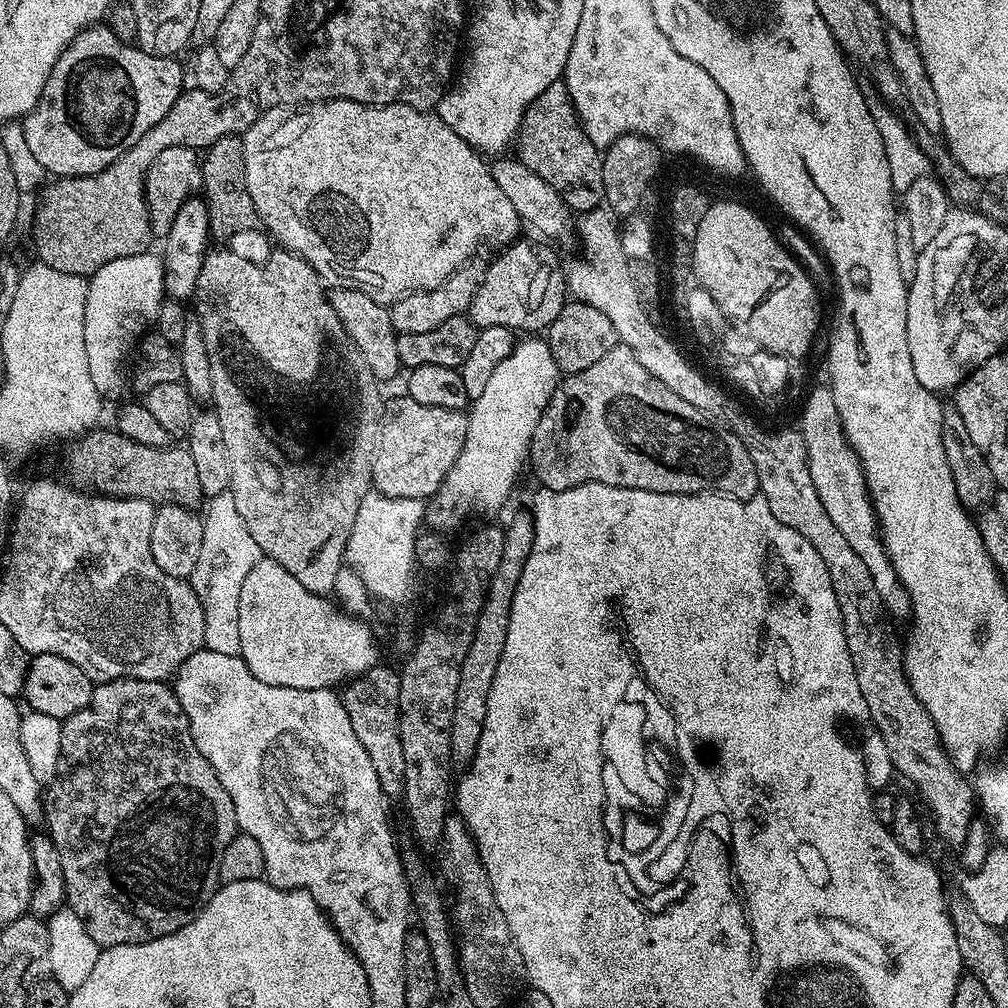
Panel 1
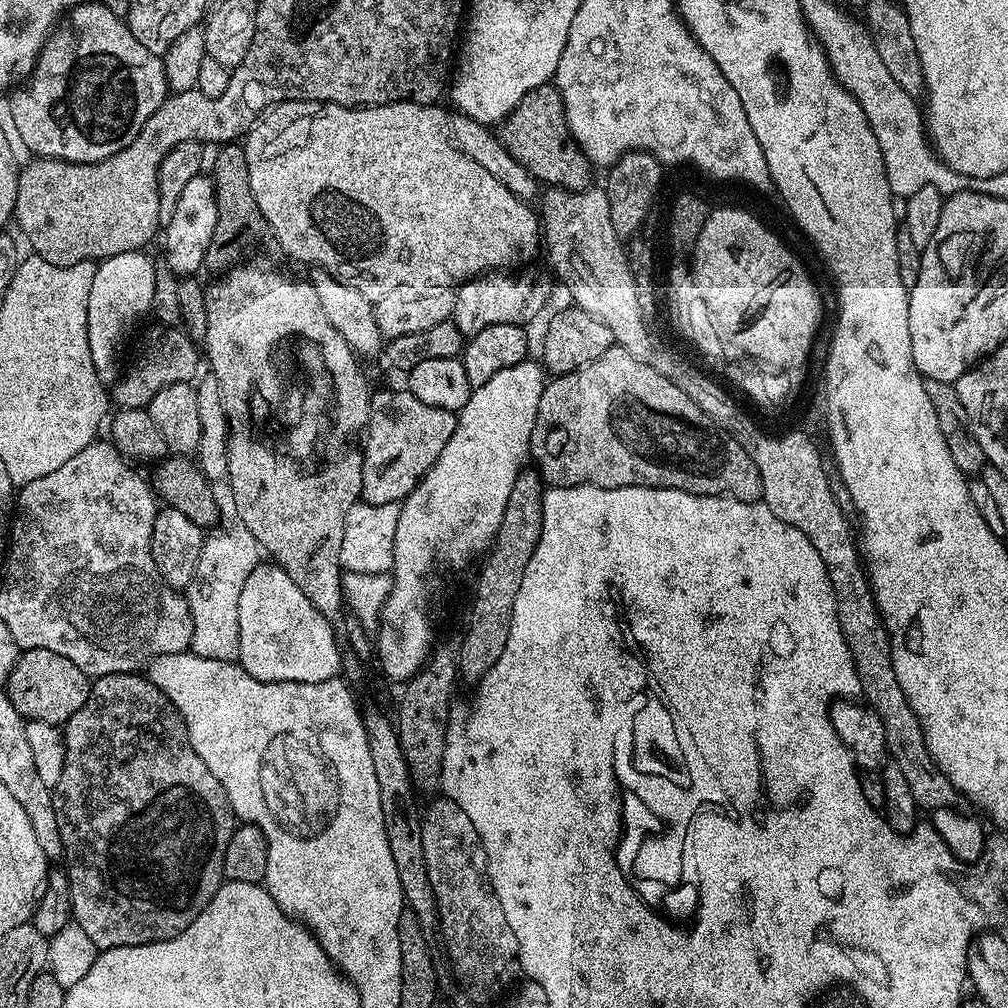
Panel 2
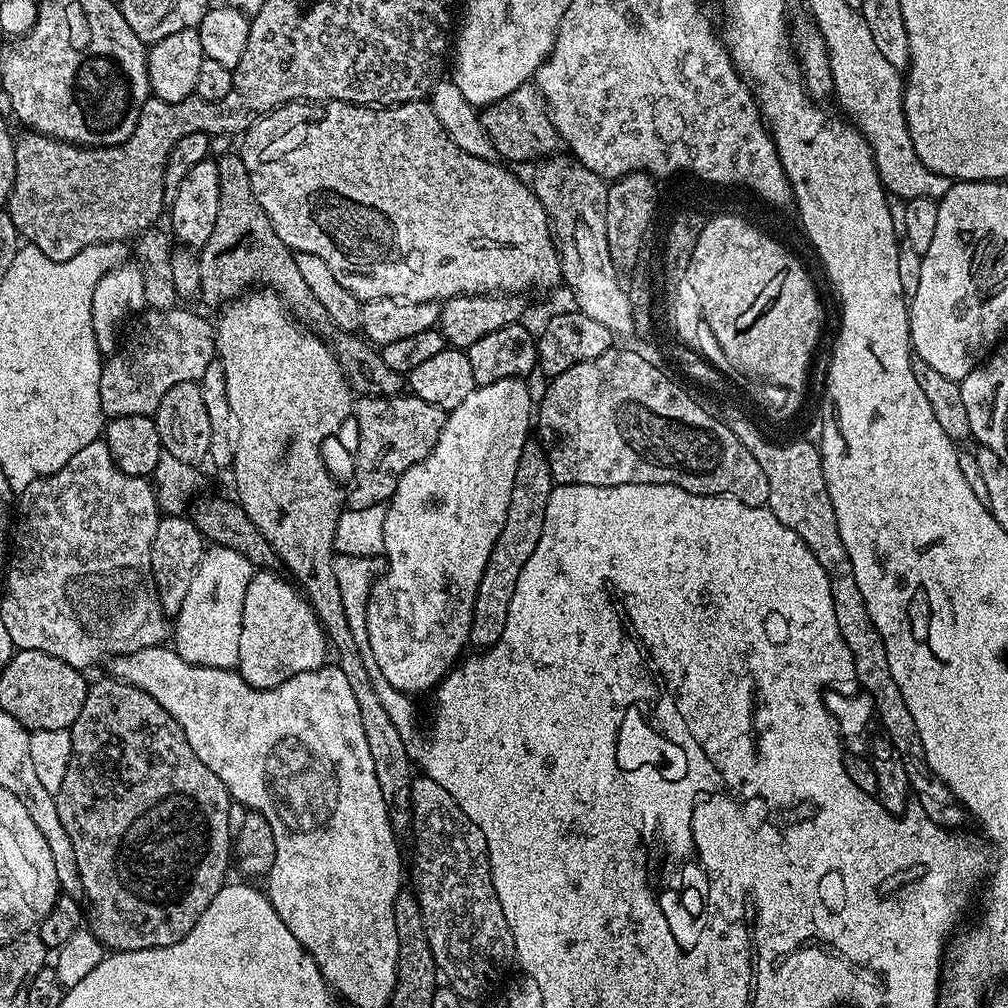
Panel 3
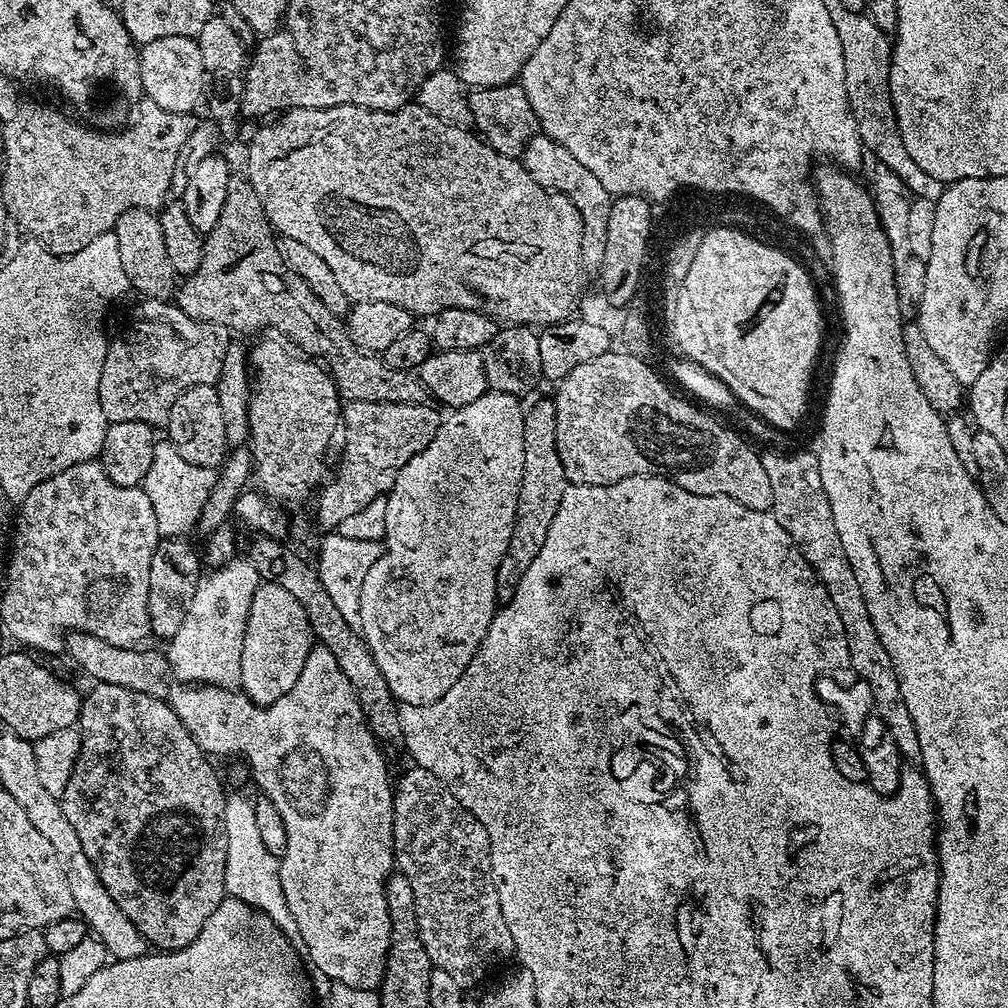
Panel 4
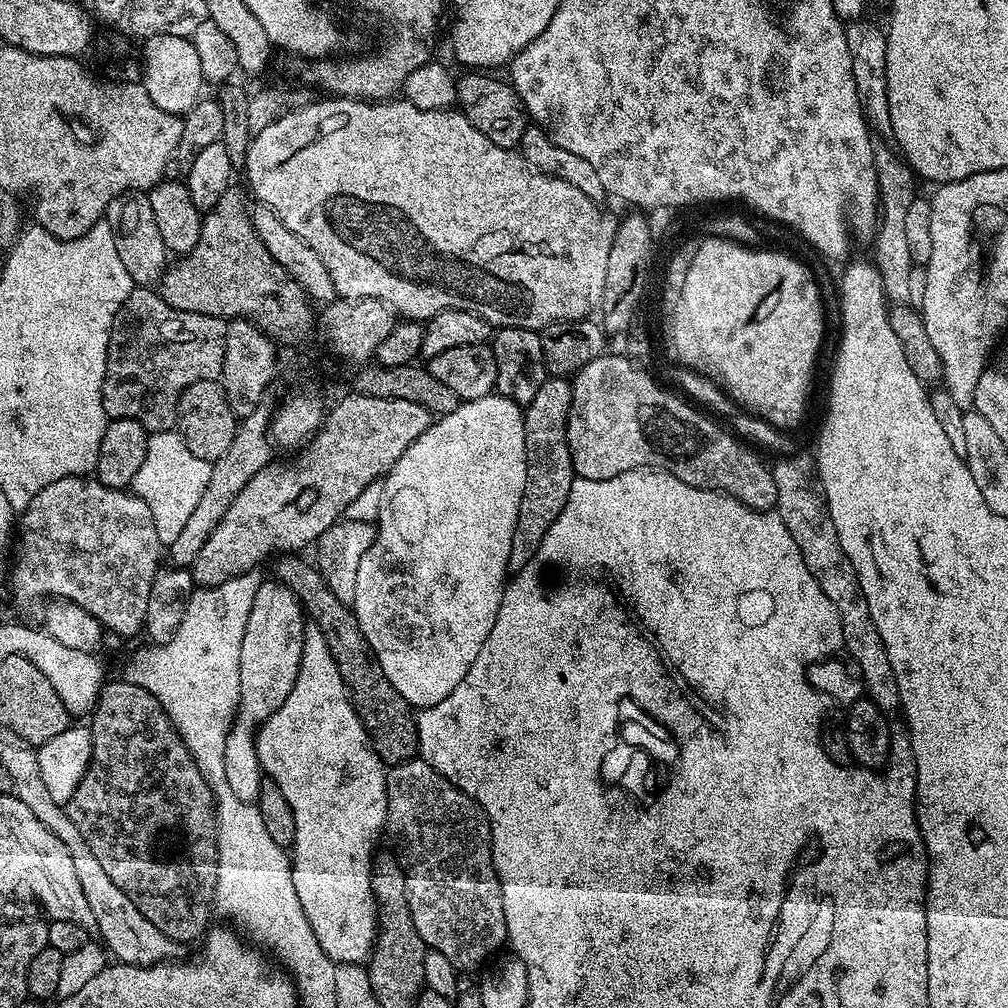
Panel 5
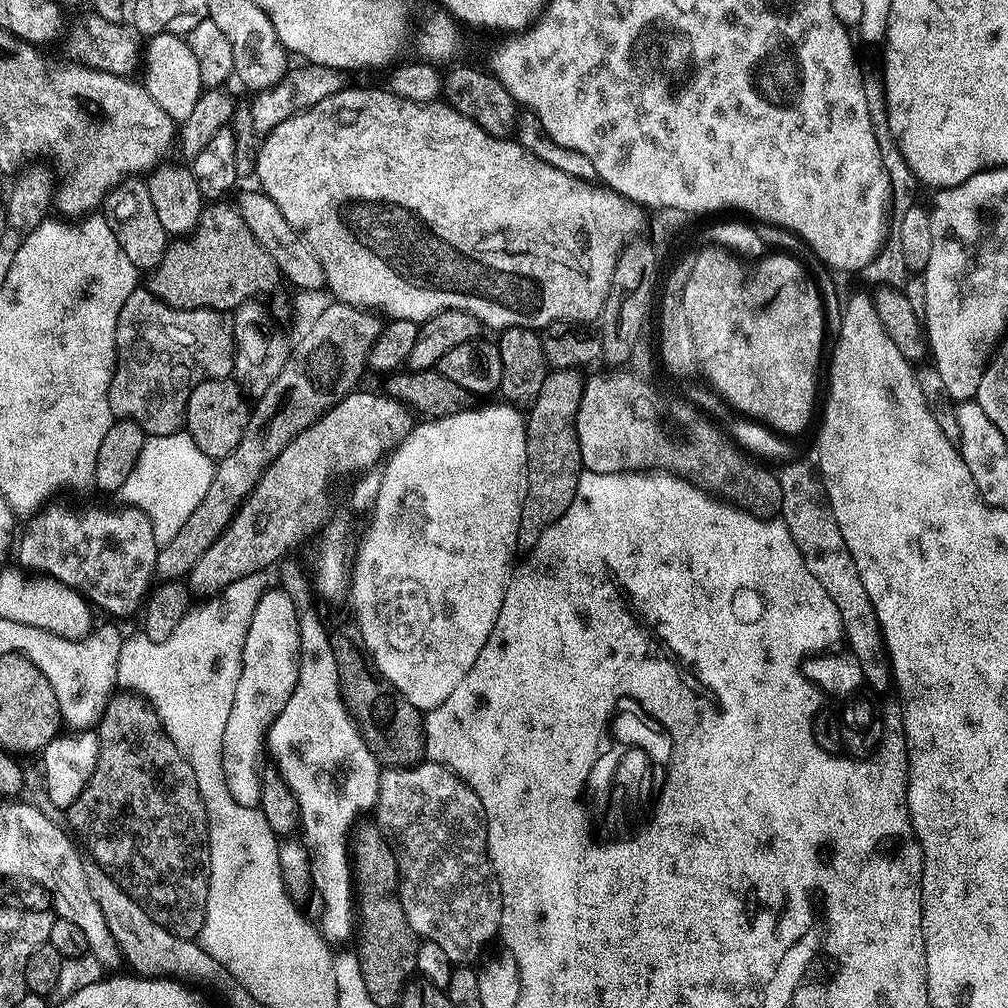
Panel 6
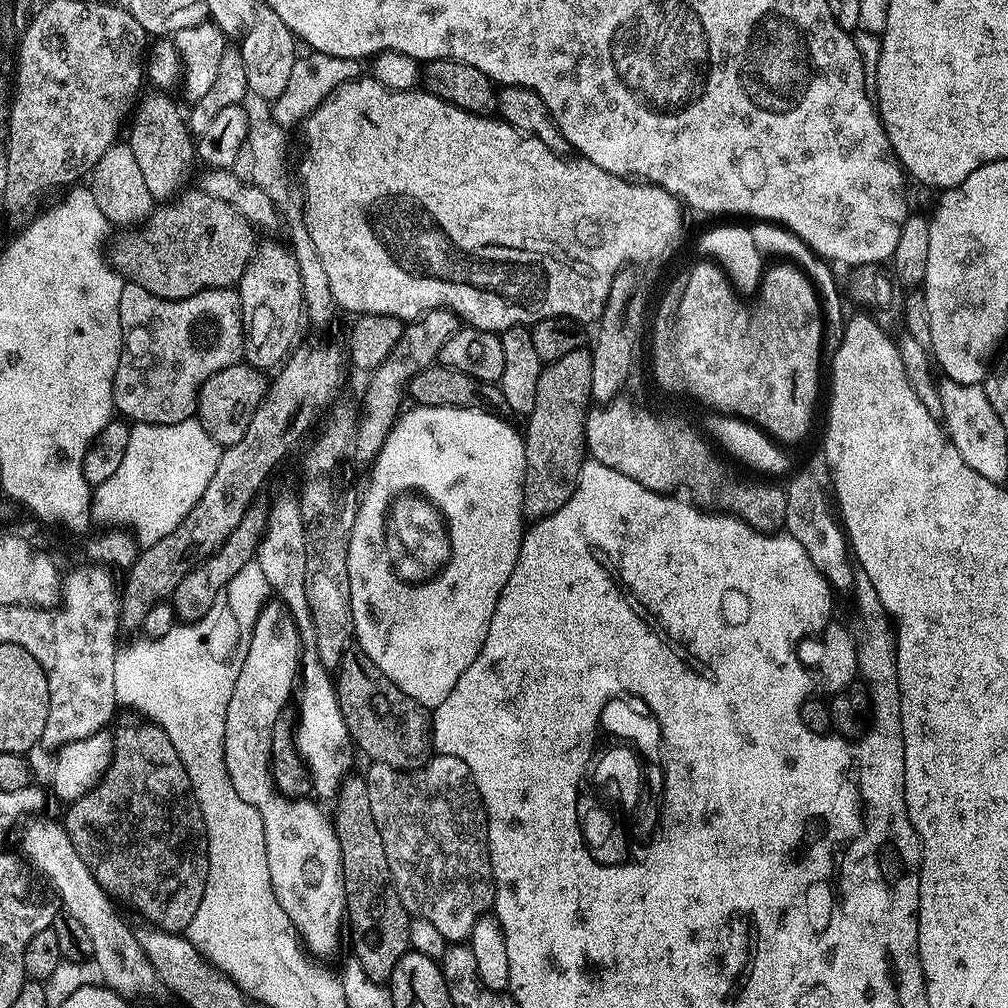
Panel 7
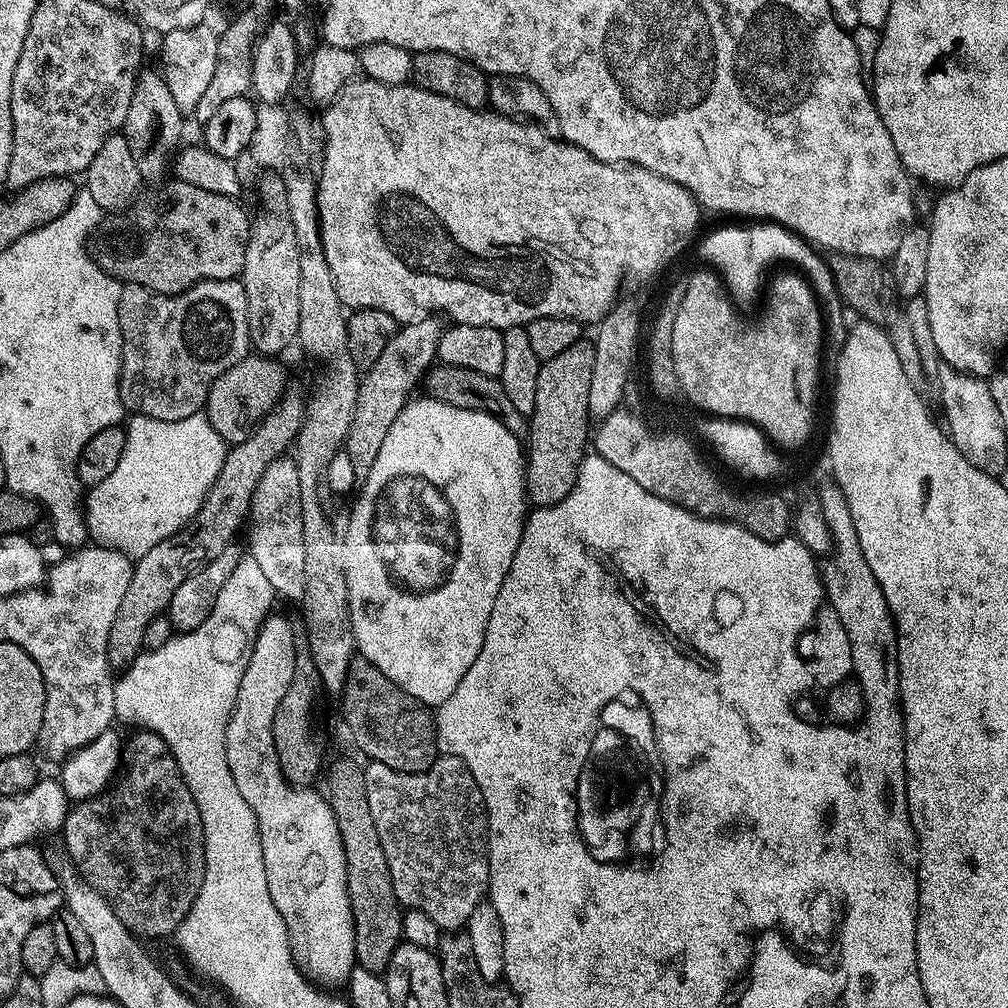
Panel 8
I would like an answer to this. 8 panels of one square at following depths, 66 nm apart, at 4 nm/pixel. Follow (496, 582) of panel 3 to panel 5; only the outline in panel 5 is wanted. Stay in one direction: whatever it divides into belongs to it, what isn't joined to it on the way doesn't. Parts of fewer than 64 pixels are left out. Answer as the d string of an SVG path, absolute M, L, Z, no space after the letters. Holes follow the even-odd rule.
M549 378L544 381L544 385L534 394L534 398L523 409L524 413L524 441L526 442L526 490L522 494L522 506L518 510L518 522L514 530L514 542L512 543L512 553L508 563L509 573L515 574L534 558L538 546L542 546L542 538L546 530L562 514L566 502L570 498L570 486L574 479L574 469L572 467L572 455L568 445L568 415L572 405L572 386L567 379Z

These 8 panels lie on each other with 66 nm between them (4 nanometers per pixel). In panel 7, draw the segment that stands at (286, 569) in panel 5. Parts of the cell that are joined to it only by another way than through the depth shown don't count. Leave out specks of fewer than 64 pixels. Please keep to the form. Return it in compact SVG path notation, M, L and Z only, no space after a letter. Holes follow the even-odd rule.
M352 642L342 654L339 667L334 672L334 683L348 735L355 747L368 756L369 761L386 764L400 771L424 767L432 754L431 719L427 711L418 702L414 702L414 698L402 694L402 690L398 690L398 686L394 686L394 682L390 682L390 678L386 678L386 674L382 674L382 670L378 670L374 662L370 662L366 650L362 650L359 644Z

